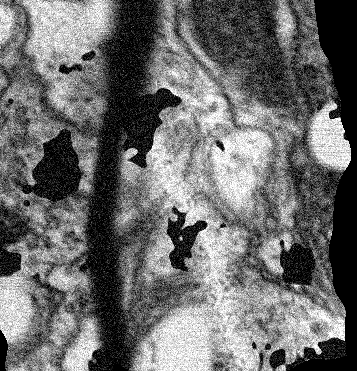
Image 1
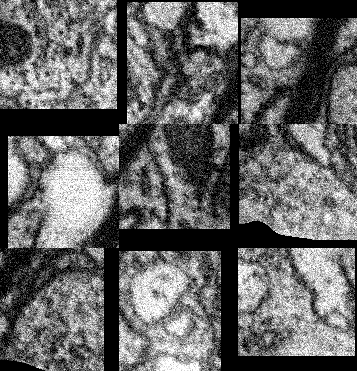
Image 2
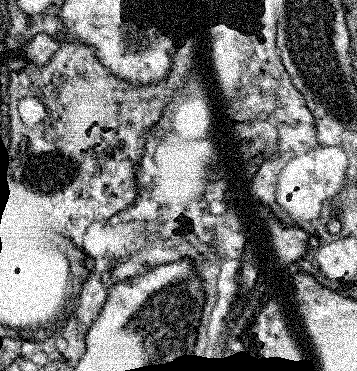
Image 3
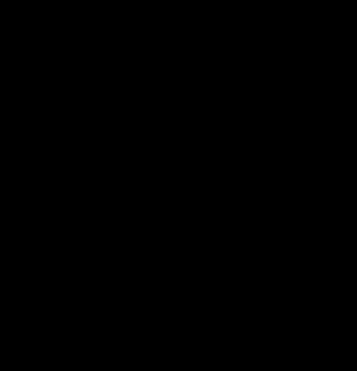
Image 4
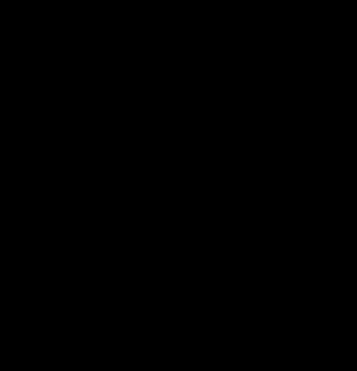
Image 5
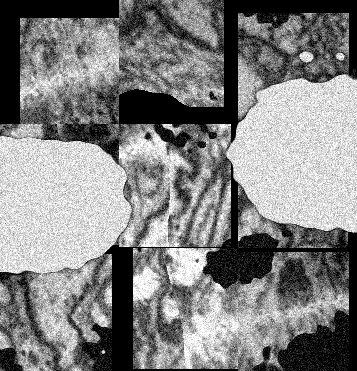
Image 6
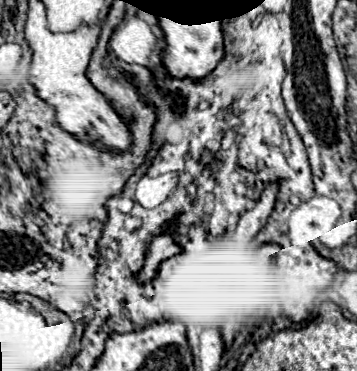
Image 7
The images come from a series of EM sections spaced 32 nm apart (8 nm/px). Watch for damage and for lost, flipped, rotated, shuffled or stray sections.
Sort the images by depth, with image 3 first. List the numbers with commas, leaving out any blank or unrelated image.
3, 1, 7, 2, 6

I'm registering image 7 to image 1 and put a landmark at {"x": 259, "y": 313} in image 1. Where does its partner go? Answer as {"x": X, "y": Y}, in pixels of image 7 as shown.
{"x": 333, "y": 358}

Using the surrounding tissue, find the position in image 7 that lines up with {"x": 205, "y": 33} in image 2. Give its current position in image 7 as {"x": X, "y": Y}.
{"x": 181, "y": 69}

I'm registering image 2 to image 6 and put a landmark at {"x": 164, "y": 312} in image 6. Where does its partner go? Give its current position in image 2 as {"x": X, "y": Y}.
{"x": 187, "y": 43}

